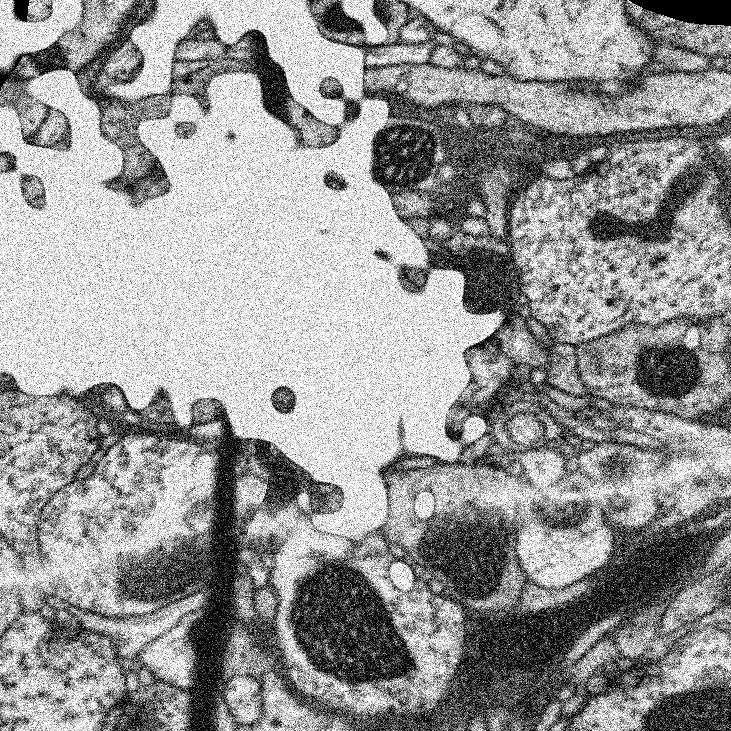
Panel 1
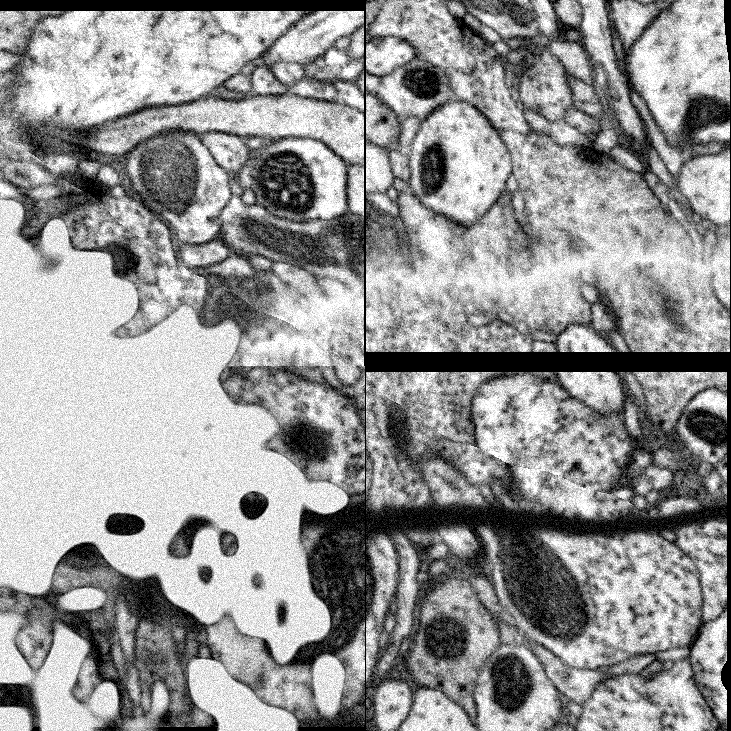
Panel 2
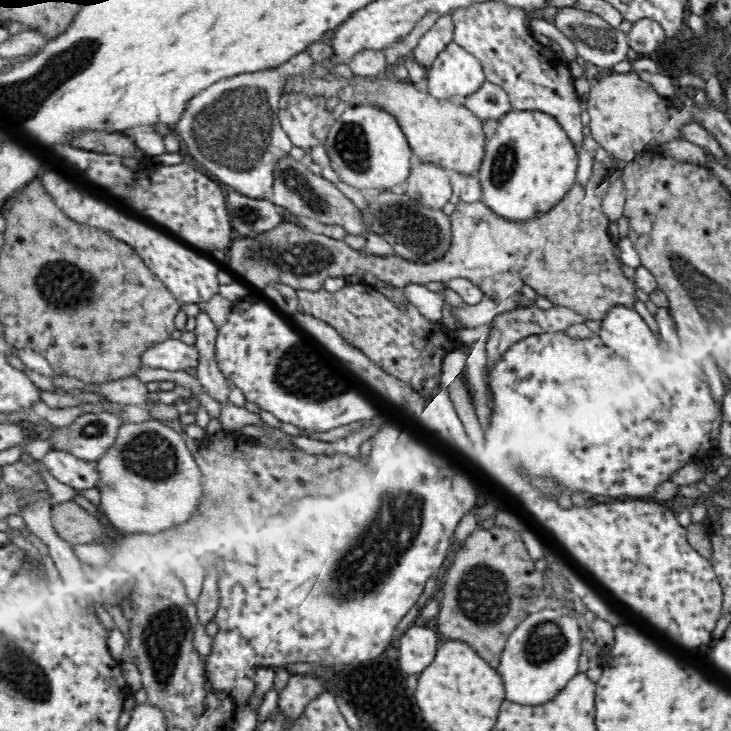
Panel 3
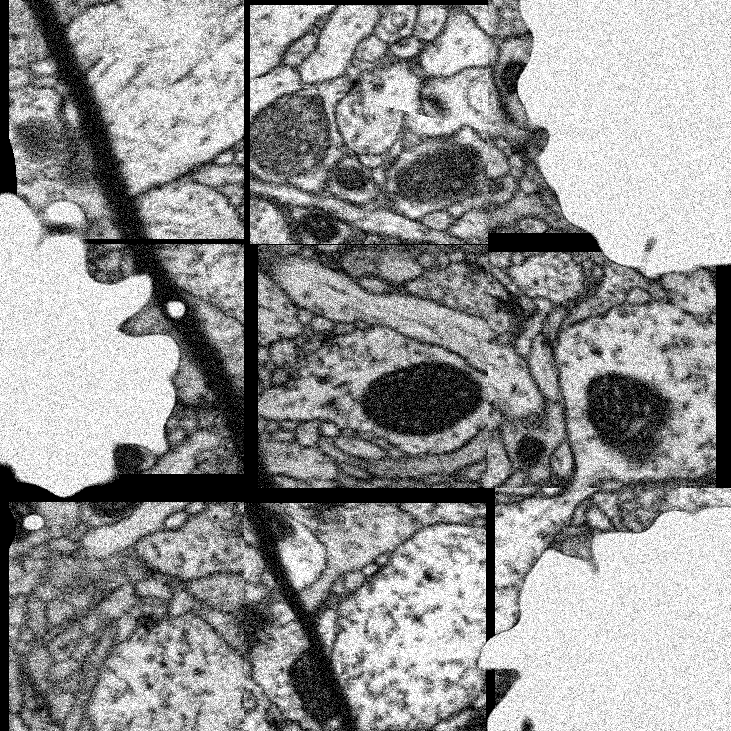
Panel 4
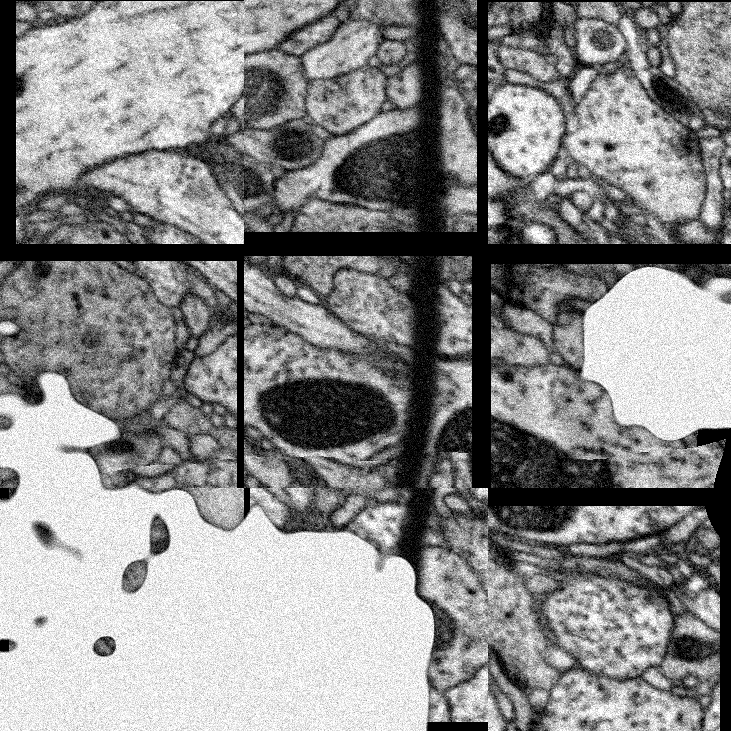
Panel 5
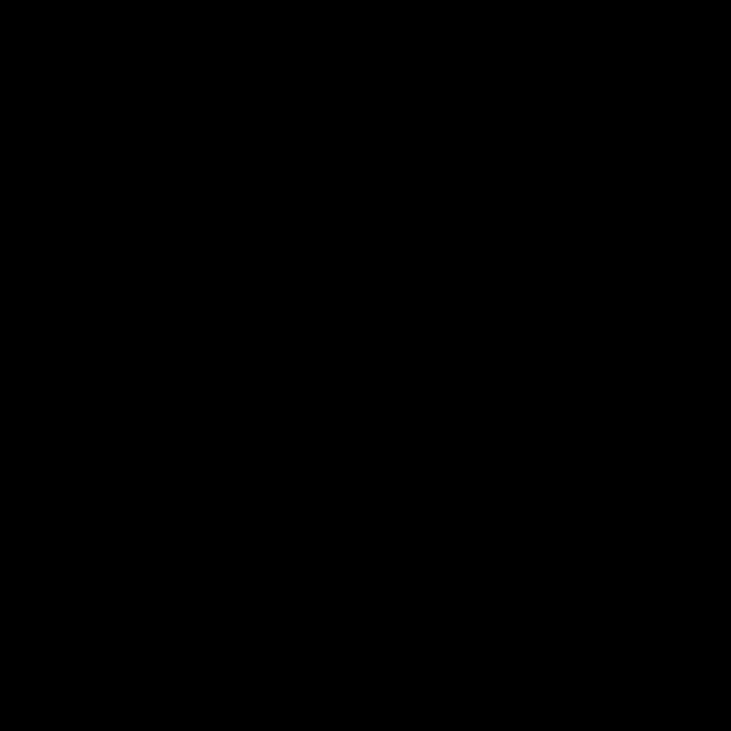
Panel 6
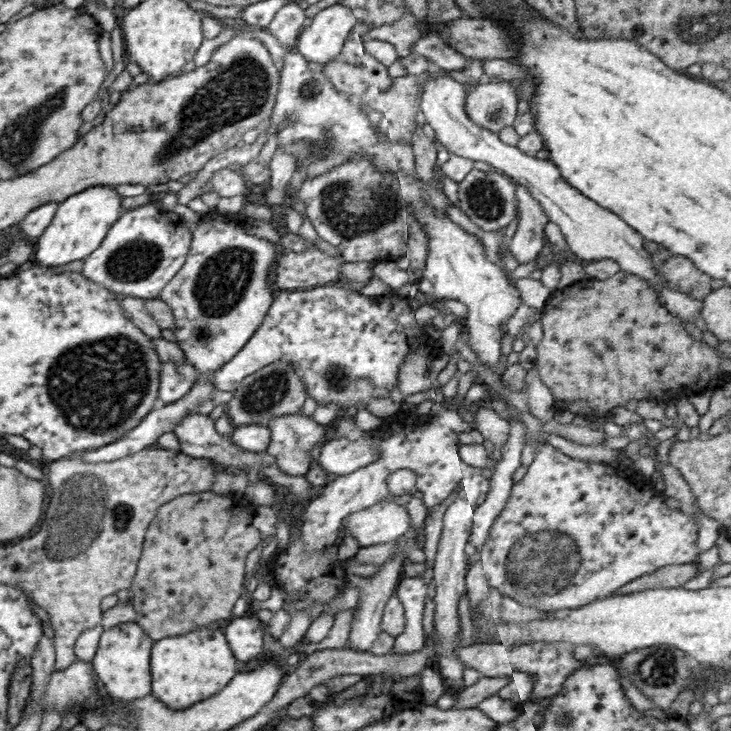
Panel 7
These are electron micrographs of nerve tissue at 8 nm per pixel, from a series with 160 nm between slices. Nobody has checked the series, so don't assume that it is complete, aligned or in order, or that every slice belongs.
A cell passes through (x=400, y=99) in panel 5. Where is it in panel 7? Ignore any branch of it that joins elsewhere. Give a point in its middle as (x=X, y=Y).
(x=321, y=42)

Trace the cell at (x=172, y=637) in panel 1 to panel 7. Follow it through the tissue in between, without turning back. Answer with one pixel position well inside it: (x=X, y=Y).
(x=119, y=661)

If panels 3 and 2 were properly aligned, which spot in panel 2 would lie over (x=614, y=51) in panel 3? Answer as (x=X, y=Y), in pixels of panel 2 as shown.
(x=537, y=26)

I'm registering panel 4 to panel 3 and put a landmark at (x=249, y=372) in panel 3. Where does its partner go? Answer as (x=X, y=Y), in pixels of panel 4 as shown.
(x=346, y=407)

